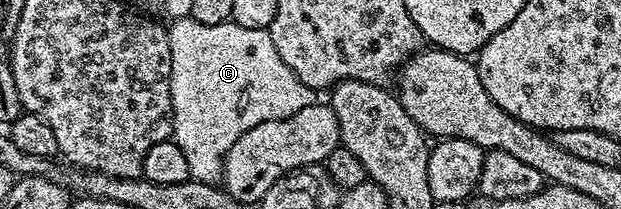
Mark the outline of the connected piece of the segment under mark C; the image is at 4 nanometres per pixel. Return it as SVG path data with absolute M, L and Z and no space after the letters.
M188 18L172 21L168 25L171 42L171 102L173 103L172 139L187 158L187 170L192 179L212 184L221 179L221 162L227 150L242 134L263 122L291 118L315 102L314 89L308 88L279 58L275 42L267 30L243 30L235 23L203 26Z

